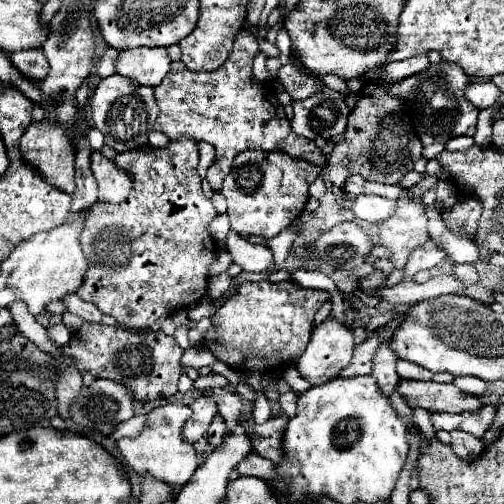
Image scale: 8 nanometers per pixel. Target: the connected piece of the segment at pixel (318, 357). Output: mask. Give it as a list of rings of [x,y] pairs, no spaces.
[[[328,316],[312,330],[306,352],[298,358],[296,368],[312,386],[320,386],[348,366],[352,348],[352,330],[336,318]]]

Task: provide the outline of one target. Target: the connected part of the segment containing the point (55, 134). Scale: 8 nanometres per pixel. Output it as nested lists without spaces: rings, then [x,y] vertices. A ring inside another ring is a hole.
[[[32,122],[24,136],[20,138],[20,152],[22,156],[56,188],[74,194],[76,182],[74,182],[74,162],[76,162],[76,150],[72,150],[72,134],[64,134],[60,126],[52,126],[50,122]]]

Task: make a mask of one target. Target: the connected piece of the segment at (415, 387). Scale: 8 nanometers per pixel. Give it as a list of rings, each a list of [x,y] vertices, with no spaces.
[[[400,380],[398,392],[406,398],[408,406],[418,406],[430,412],[476,412],[484,408],[482,400],[470,394],[460,394],[454,384]]]

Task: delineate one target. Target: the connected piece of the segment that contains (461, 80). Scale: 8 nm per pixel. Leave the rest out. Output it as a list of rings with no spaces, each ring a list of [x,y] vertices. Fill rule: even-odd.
[[[438,62],[430,64],[426,70],[414,76],[408,76],[392,84],[388,94],[400,98],[408,106],[422,146],[430,146],[434,142],[446,144],[456,136],[474,136],[478,110],[476,106],[472,106],[472,102],[464,98],[464,86],[468,84],[468,74],[462,74],[460,66],[452,66],[452,62]]]

